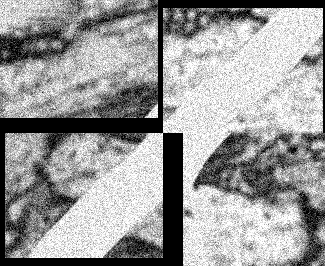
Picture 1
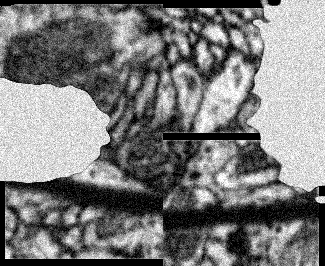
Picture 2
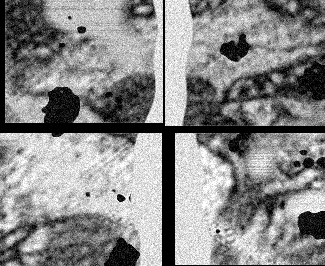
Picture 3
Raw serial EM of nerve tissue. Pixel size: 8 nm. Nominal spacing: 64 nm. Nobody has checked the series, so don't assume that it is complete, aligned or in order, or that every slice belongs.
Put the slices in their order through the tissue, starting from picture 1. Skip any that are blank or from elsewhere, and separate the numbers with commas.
1, 3, 2

